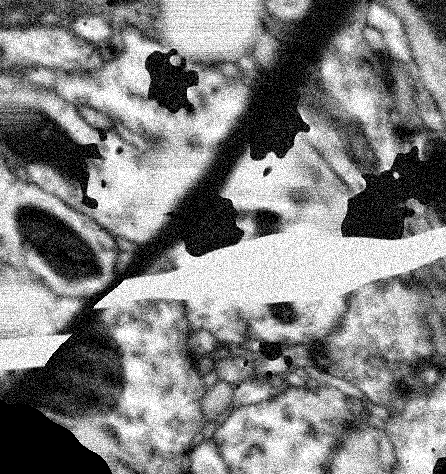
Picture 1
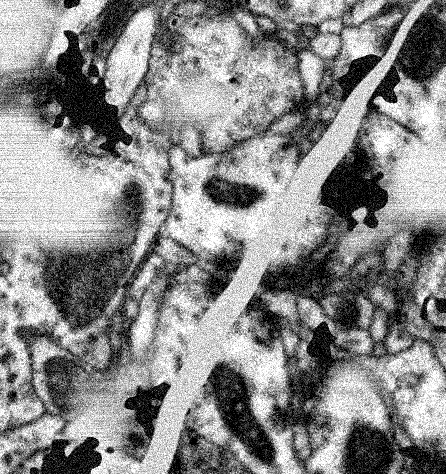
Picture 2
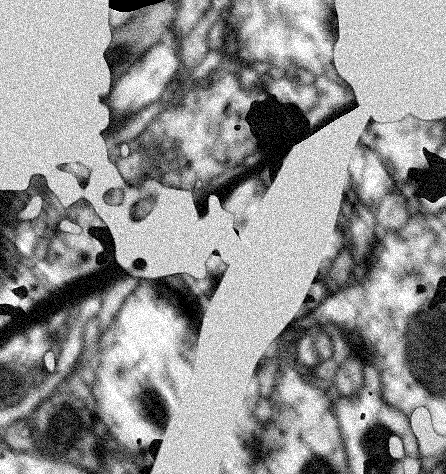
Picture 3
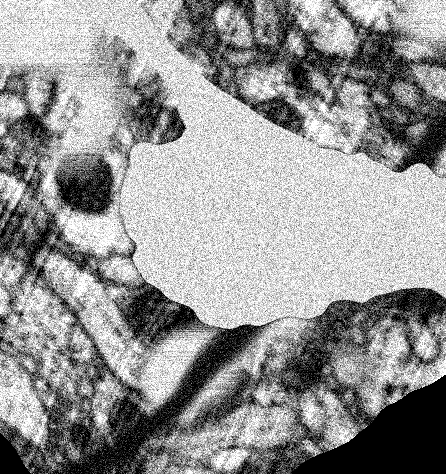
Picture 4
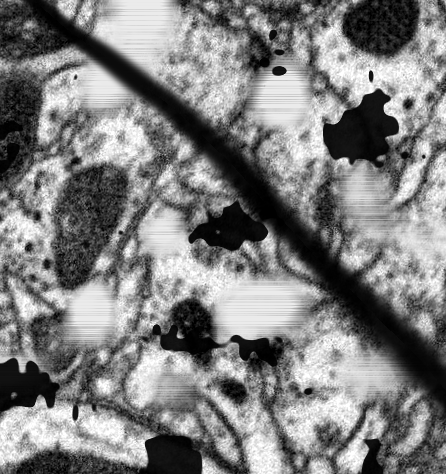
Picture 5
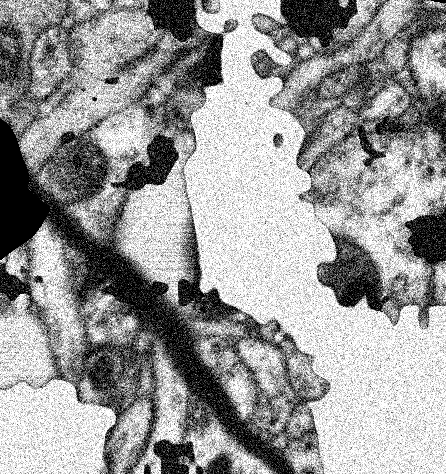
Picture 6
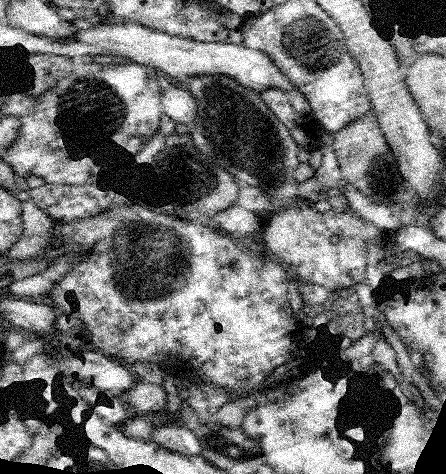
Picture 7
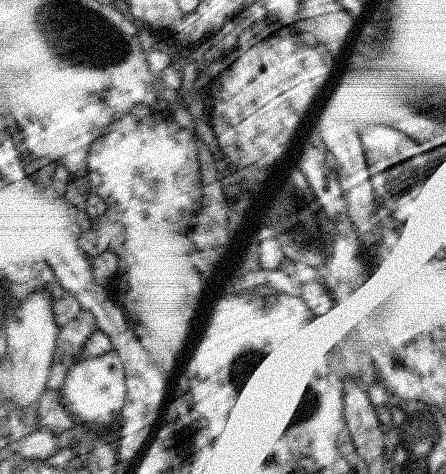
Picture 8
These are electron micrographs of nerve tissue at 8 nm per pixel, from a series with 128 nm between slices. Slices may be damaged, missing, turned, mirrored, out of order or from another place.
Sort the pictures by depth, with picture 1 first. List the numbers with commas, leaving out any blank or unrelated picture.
1, 3, 2, 5, 8, 4, 7, 6

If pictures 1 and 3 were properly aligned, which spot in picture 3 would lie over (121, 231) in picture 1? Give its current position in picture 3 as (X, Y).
(328, 421)

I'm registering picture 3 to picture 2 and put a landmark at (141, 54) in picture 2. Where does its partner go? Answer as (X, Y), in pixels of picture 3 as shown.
(137, 108)

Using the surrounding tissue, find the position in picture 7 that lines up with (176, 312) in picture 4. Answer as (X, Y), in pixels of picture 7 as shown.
(229, 127)

